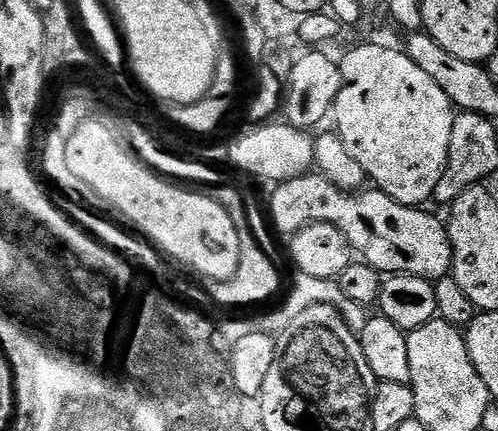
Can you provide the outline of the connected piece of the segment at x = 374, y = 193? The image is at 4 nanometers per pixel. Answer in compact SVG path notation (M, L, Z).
M316 172L279 183L273 190L276 191L272 194L272 222L285 236L295 234L311 222L334 224L353 251L381 275L409 274L429 280L451 275L452 245L447 225L427 214L427 209L398 204L375 188L359 192L339 190Z

